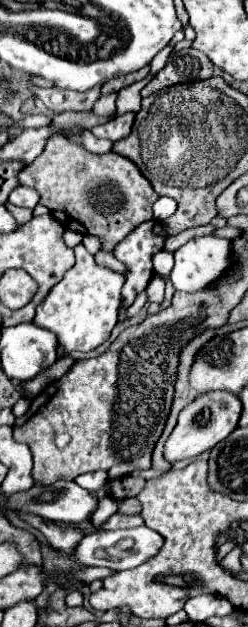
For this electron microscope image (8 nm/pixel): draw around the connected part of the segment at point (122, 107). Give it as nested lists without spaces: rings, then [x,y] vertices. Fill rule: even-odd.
[[[146,76],[144,80],[132,84],[132,86],[126,86],[124,90],[118,92],[118,100],[116,100],[116,108],[118,108],[118,114],[126,114],[126,112],[138,112],[140,110],[140,90],[150,82],[152,78]]]

